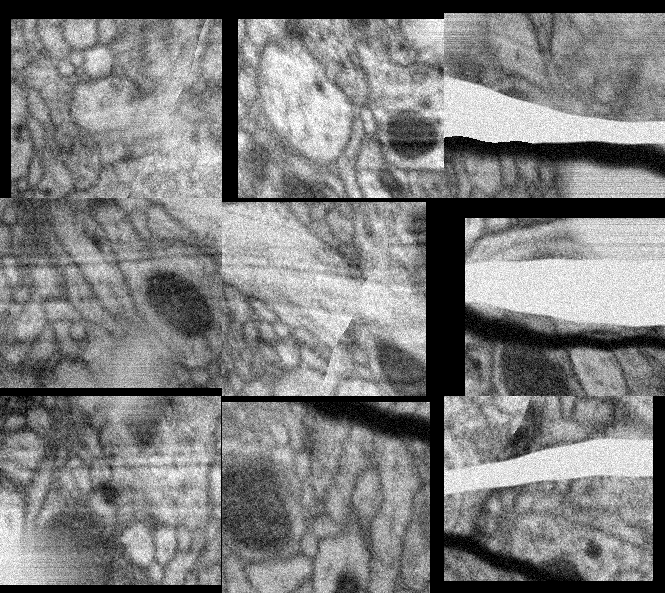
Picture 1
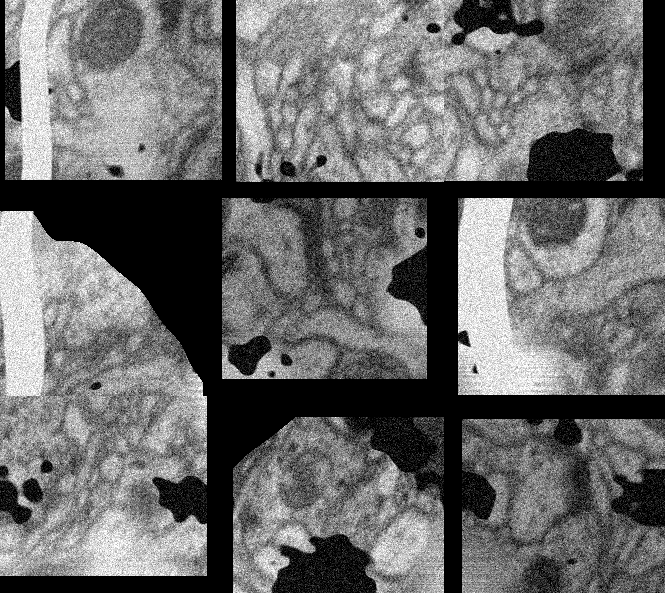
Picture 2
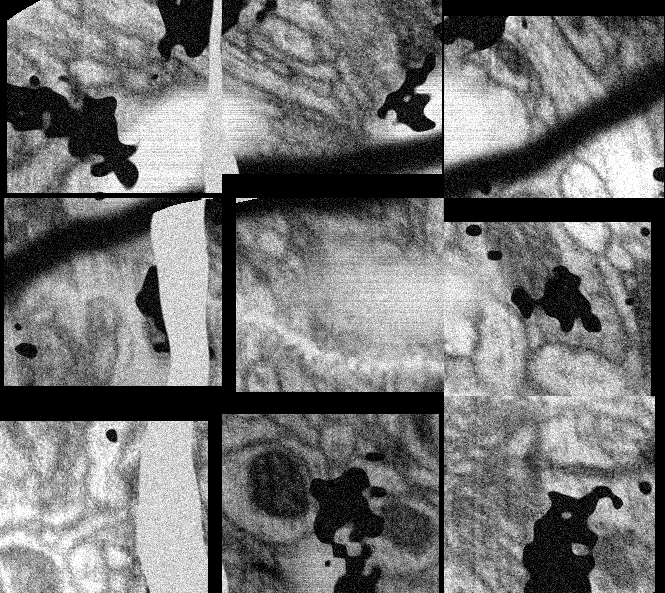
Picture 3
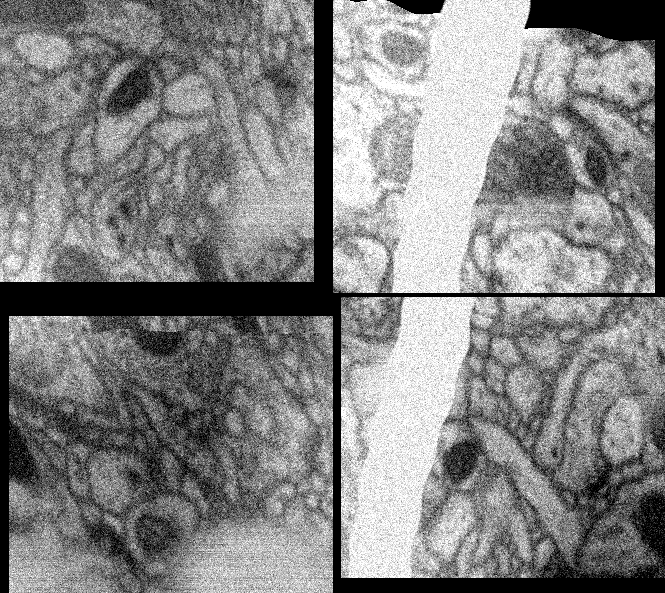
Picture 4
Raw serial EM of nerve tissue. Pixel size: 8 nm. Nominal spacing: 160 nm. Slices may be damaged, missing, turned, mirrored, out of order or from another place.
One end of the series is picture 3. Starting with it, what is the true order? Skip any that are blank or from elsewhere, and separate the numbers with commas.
3, 2, 4, 1

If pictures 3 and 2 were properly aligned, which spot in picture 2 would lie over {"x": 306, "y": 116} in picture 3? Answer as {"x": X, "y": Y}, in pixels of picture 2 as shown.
{"x": 343, "y": 34}

